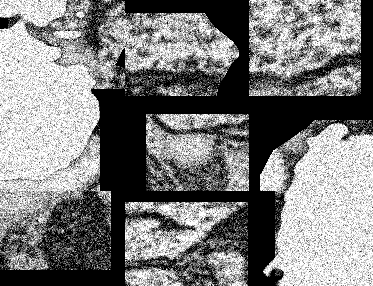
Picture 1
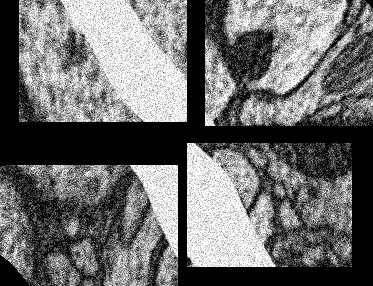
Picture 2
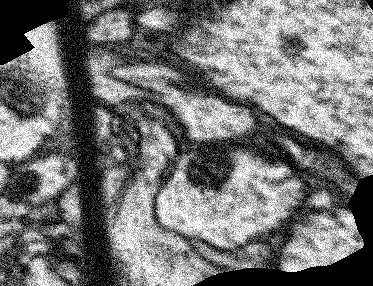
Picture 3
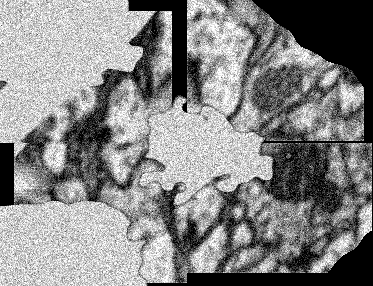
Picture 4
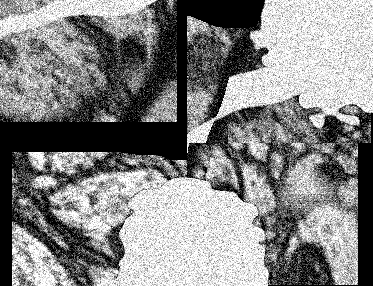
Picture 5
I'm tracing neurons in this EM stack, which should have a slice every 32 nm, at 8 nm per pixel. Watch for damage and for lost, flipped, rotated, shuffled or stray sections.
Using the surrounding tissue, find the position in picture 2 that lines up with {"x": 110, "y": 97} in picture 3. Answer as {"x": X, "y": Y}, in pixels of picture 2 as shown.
{"x": 153, "y": 239}

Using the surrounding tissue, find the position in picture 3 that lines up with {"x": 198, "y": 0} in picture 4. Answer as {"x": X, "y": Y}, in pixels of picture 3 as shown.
{"x": 279, "y": 199}

